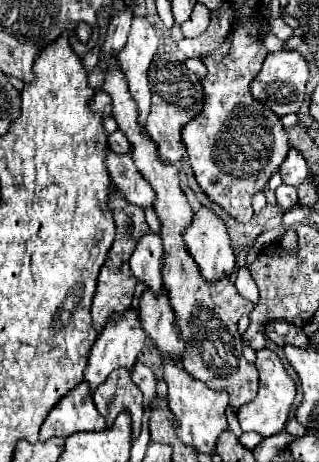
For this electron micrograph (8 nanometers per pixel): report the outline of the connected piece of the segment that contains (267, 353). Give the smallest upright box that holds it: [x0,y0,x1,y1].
[237,349,295,437]

